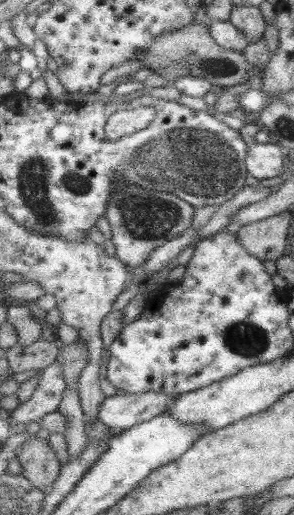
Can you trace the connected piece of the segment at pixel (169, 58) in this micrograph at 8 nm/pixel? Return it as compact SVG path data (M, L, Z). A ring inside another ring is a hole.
M191 23L179 30L174 30L157 38L150 47L144 48L137 58L142 60L142 68L150 68L168 82L173 83L184 76L206 78L213 85L233 86L252 79L254 65L242 51L223 48L211 36L210 27Z

